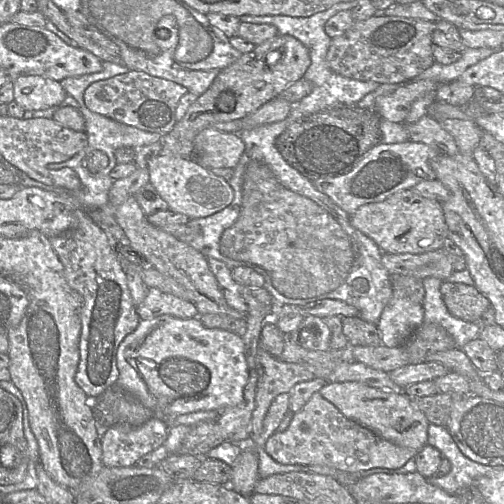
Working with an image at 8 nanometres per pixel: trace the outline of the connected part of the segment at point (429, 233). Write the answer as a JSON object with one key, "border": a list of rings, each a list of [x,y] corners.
{"border":[[[413,189],[400,190],[382,202],[362,205],[350,216],[350,223],[373,239],[384,253],[431,252],[442,249],[448,238],[442,203],[424,198]]]}

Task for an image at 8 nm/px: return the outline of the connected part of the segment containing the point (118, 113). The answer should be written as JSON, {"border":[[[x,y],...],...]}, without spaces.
{"border":[[[130,70],[90,84],[84,92],[84,104],[91,111],[117,122],[165,135],[176,124],[177,105],[187,92],[185,86],[176,82]]]}

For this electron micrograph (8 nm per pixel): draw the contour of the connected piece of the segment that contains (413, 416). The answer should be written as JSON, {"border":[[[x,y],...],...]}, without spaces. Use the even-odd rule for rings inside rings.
{"border":[[[327,382],[319,393],[345,417],[395,445],[420,451],[427,444],[430,423],[402,391],[375,388],[360,382]]]}

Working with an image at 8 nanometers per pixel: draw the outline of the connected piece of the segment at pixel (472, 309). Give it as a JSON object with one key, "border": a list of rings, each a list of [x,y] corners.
{"border":[[[443,281],[440,293],[449,313],[464,321],[480,322],[491,306],[488,298],[474,285]]]}

